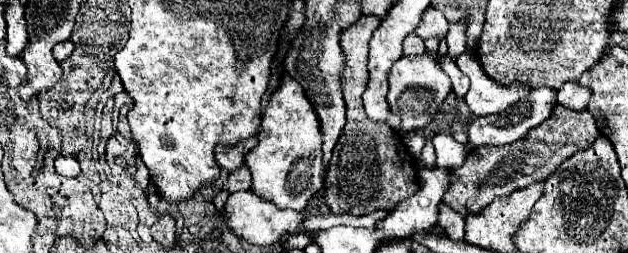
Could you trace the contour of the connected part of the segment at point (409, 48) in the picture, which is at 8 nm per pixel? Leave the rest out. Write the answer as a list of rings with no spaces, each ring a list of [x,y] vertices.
[[[415,33],[407,35],[407,39],[403,41],[403,55],[423,55],[423,53],[425,53],[423,41]]]

